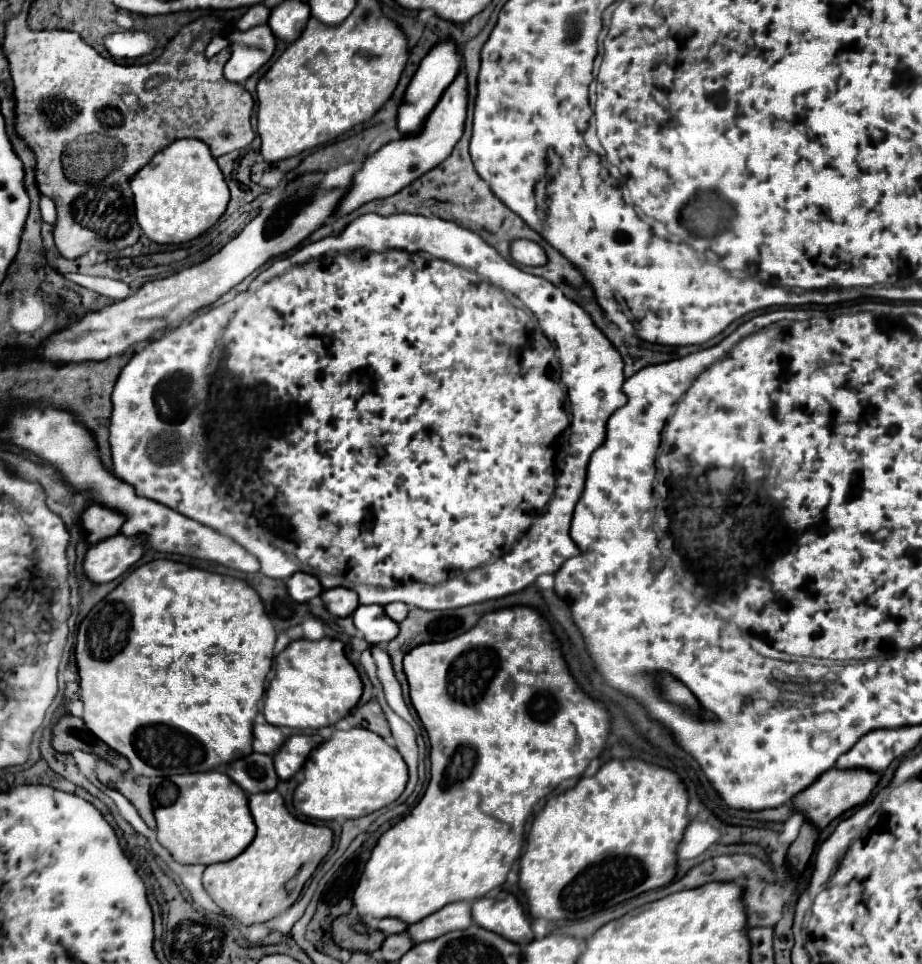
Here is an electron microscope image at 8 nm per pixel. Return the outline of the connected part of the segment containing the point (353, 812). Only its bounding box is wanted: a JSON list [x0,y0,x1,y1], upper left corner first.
[294,729,408,819]

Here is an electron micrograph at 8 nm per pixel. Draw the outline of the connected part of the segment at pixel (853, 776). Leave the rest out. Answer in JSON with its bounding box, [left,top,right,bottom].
[794,767,880,829]

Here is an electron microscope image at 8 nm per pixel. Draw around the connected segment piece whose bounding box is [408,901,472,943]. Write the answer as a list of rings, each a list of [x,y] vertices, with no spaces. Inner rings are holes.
[[[458,901],[450,903],[444,909],[436,911],[434,915],[418,921],[416,925],[410,925],[408,931],[414,937],[416,943],[430,941],[434,937],[440,937],[442,933],[450,933],[454,929],[466,929],[466,925],[472,923],[472,903],[470,901]]]

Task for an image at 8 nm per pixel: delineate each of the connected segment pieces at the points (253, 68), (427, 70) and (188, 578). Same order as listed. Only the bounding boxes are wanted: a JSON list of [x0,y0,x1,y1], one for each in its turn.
[[224,25,276,85],[398,39,462,135],[76,559,276,777]]

